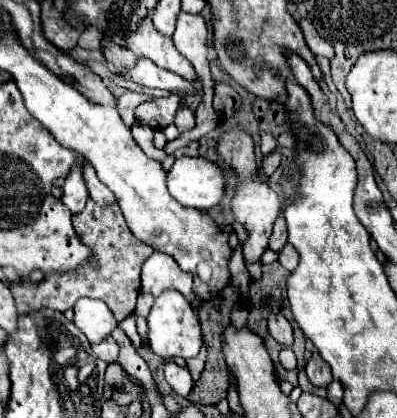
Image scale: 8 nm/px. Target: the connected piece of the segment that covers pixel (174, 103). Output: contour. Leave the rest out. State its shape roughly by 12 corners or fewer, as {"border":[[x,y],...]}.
{"border":[[180,95],[144,101],[134,117],[152,129],[174,121]]}

